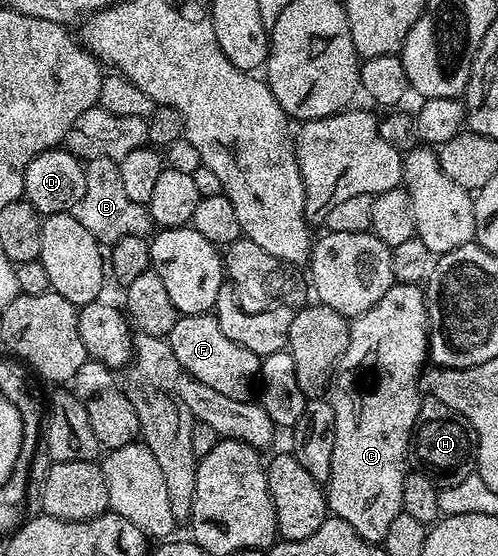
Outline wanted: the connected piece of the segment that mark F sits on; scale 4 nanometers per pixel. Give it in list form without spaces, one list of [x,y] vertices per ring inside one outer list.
[[[178,315],[167,339],[171,354],[175,354],[175,362],[179,362],[184,375],[204,382],[211,386],[211,390],[219,390],[223,398],[248,400],[254,395],[261,374],[262,357],[247,350],[247,346],[239,346],[239,342],[231,342],[231,338],[223,334],[223,326],[219,326],[216,315]]]

